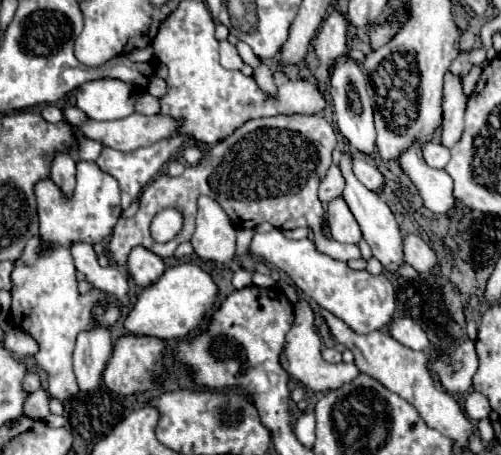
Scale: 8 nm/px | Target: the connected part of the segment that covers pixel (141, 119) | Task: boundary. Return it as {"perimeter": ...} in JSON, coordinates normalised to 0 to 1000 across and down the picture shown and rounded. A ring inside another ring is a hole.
{"perimeter":[[[265,246],[253,259],[222,268],[190,268],[186,259],[174,259],[158,295],[174,295],[174,303],[198,303],[206,321],[238,334],[265,334],[281,321],[301,321],[345,299],[353,277],[357,268],[337,255],[285,255]]]}

